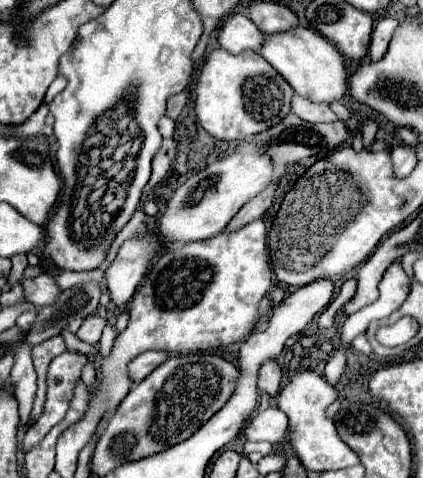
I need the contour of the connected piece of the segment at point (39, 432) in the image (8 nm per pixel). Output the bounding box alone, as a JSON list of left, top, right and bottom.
[23,351,87,451]

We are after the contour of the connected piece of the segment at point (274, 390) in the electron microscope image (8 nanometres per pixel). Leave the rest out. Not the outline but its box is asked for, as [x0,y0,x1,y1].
[259,361,283,397]

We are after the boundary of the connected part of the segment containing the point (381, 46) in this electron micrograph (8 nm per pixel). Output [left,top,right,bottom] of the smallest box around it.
[369,17,397,61]

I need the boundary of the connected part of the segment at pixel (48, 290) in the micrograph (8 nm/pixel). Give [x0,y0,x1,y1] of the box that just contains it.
[21,273,61,307]

